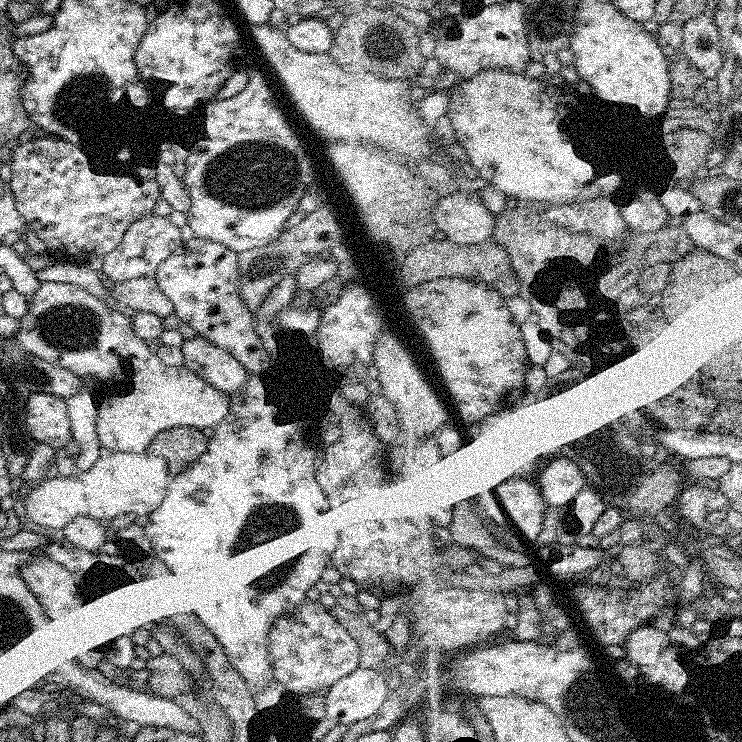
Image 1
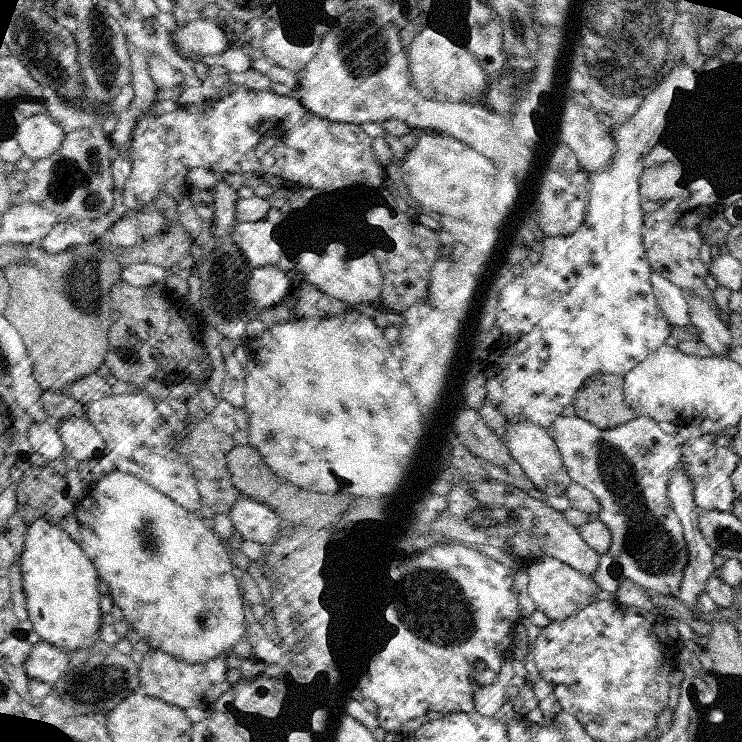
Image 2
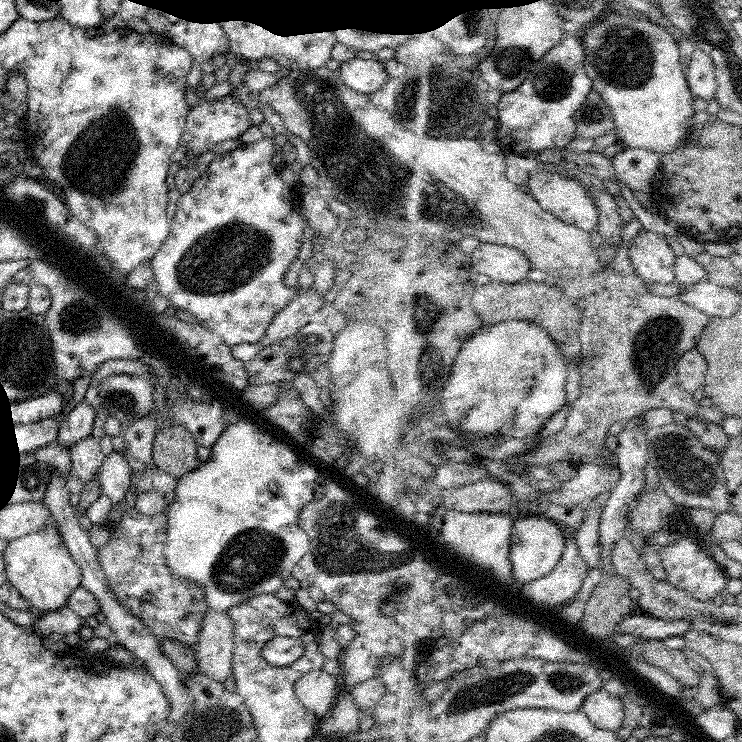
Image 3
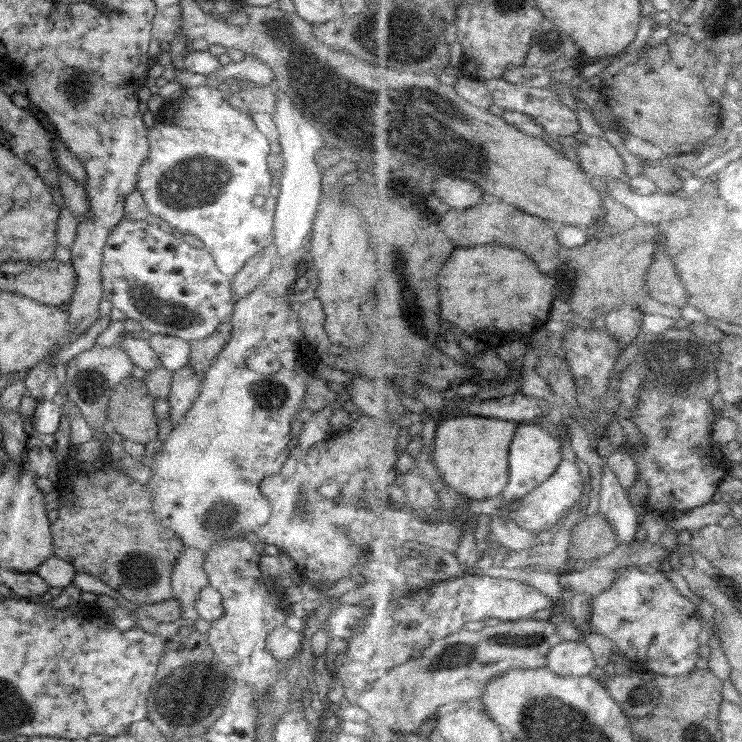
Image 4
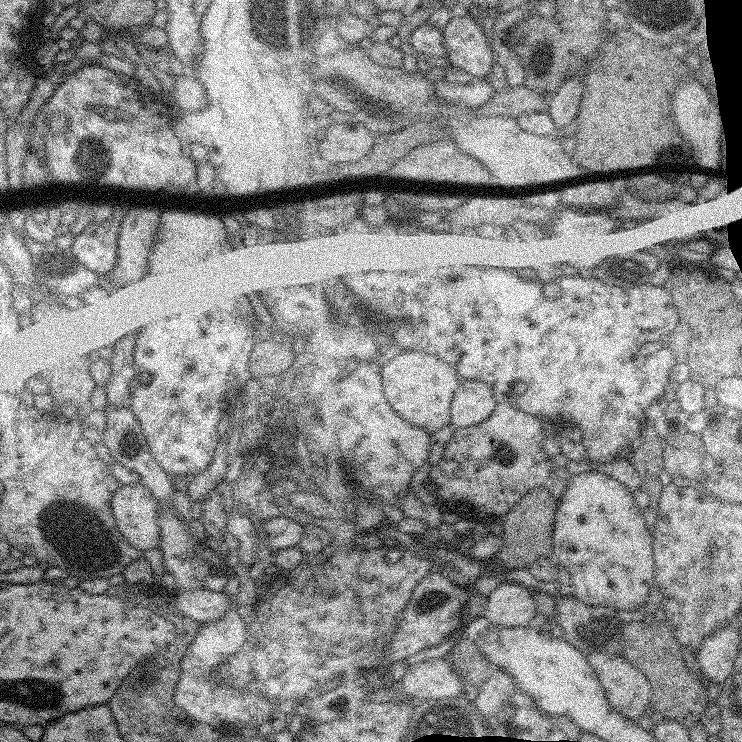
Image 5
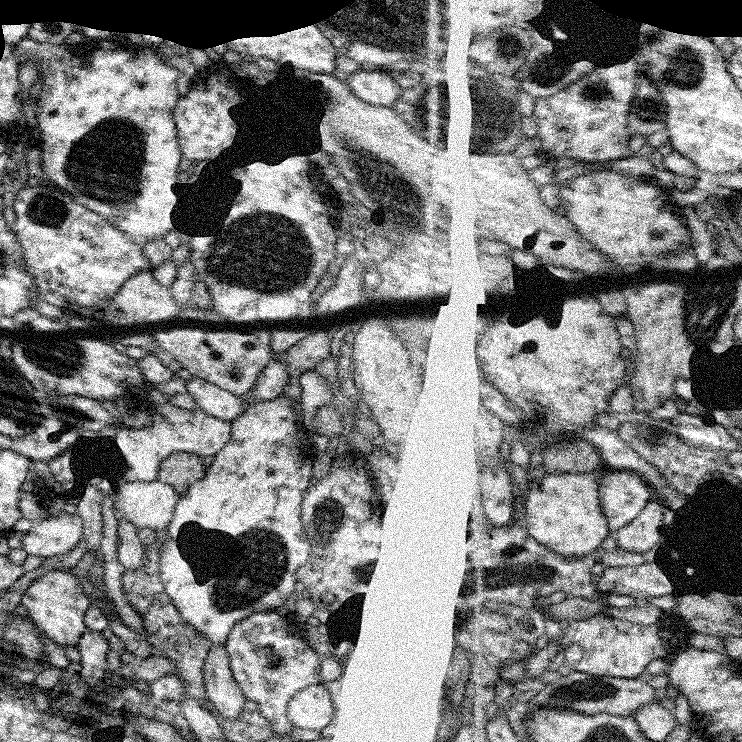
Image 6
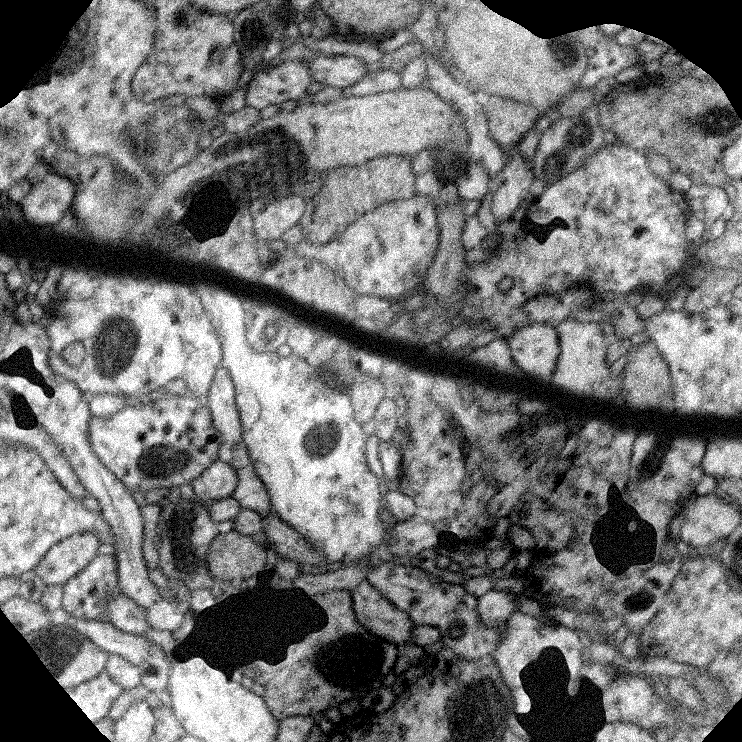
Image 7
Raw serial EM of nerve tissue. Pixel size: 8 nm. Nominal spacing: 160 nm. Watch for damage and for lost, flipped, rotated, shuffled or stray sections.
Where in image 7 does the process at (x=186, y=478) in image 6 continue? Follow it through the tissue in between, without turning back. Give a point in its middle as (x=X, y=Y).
(x=232, y=557)

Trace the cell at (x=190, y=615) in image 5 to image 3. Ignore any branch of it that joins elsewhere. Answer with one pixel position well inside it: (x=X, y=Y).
(x=316, y=691)

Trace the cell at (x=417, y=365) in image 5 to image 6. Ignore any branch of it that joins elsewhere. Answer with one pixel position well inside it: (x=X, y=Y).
(x=567, y=514)

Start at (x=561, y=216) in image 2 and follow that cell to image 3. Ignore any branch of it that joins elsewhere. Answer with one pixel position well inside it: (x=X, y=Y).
(x=282, y=726)

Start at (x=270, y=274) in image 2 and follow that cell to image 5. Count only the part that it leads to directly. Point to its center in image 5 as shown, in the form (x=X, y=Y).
(x=474, y=403)

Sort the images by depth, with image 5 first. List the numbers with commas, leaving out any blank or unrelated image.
5, 7, 4, 3, 6, 1, 2

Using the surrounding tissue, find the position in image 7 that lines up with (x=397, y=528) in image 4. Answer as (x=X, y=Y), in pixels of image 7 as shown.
(x=509, y=436)

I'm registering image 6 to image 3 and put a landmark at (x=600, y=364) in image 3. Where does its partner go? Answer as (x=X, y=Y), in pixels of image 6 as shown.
(x=656, y=323)

